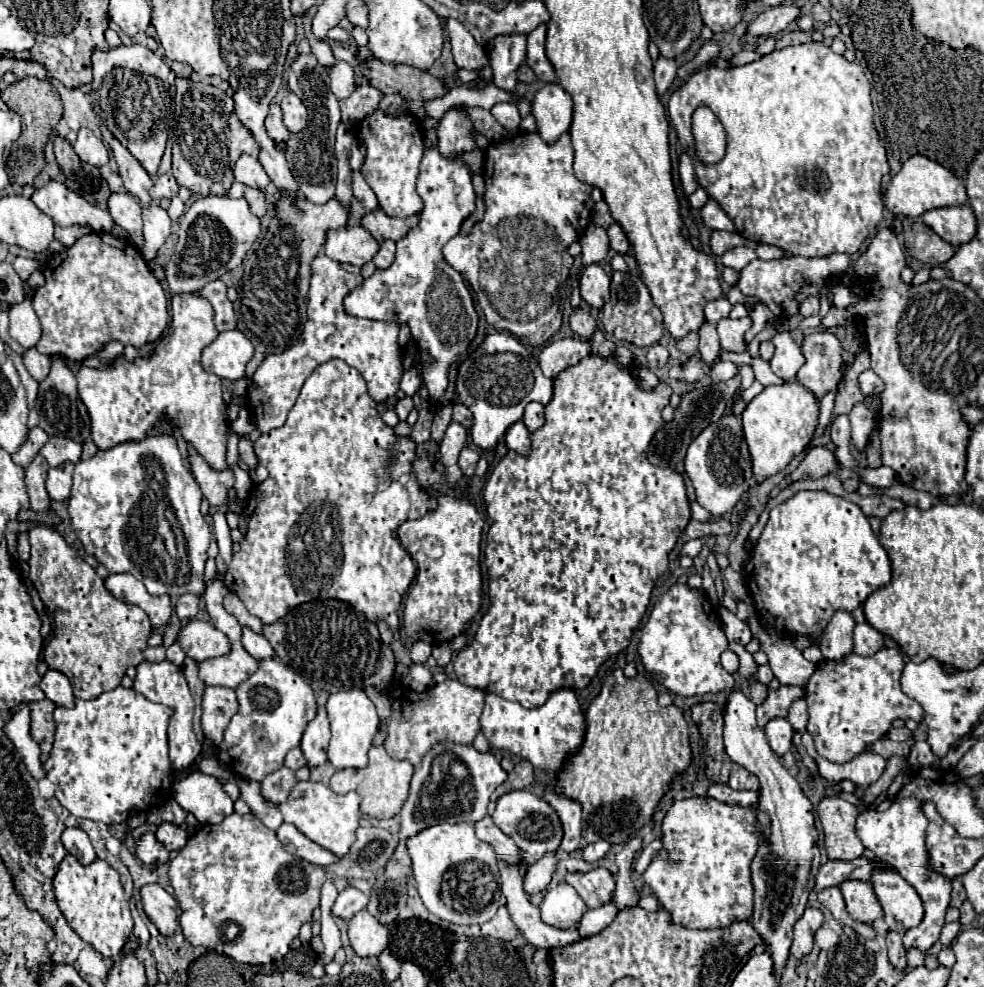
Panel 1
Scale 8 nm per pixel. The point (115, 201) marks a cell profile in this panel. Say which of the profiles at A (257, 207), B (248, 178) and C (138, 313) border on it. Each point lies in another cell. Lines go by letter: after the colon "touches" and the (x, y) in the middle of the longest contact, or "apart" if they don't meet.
A: apart
B: apart
C: touches (133, 244)

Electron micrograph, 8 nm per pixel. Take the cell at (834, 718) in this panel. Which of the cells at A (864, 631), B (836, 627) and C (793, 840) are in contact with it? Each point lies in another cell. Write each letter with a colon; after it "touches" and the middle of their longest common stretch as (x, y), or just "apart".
A: touches (870, 654)
B: touches (838, 660)
C: apart

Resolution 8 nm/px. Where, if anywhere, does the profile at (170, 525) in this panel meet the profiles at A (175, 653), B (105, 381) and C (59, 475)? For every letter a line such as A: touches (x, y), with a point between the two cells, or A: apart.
A: apart
B: touches (124, 442)
C: touches (72, 482)

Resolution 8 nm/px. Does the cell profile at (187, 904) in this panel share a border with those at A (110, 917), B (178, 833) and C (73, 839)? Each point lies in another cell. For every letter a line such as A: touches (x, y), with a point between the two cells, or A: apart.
A: apart
B: touches (185, 843)
C: apart

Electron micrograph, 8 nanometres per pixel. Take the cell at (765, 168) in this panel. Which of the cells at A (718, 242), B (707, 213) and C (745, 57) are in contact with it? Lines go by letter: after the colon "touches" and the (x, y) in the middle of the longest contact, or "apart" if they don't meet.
A: touches (744, 238)
B: touches (723, 211)
C: touches (745, 64)

